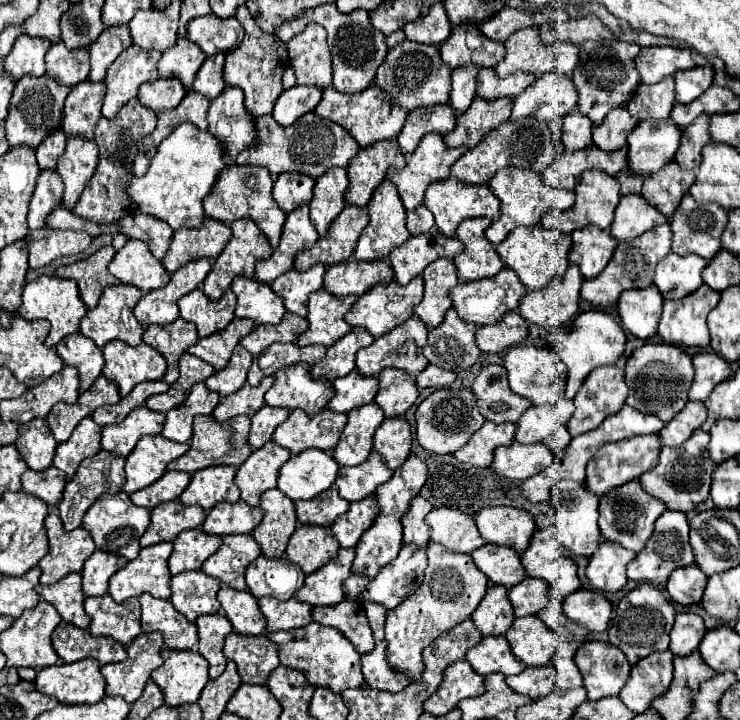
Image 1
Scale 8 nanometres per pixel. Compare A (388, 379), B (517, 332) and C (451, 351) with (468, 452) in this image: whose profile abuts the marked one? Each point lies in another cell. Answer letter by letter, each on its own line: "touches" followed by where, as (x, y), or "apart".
A: apart
B: apart
C: apart

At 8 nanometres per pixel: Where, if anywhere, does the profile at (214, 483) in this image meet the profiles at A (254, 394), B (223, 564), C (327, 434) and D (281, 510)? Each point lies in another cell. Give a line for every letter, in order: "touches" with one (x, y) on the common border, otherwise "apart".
A: apart
B: apart
C: apart
D: apart

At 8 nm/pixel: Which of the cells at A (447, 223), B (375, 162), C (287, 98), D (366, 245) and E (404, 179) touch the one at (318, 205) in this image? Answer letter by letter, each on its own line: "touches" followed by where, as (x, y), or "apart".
A: apart
B: touches (347, 185)
C: apart
D: apart
E: apart

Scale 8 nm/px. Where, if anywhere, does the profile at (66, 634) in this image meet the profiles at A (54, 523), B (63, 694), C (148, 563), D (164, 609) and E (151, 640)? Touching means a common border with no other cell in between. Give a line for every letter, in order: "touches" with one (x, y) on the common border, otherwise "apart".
A: apart
B: touches (81, 659)
C: apart
D: apart
E: touches (119, 661)

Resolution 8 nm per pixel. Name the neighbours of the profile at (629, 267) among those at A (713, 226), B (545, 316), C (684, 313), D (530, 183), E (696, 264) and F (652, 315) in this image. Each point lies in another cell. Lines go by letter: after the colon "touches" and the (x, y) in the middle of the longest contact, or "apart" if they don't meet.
A: touches (671, 235)
B: touches (580, 289)
C: apart
D: apart
E: touches (656, 266)
F: touches (629, 289)

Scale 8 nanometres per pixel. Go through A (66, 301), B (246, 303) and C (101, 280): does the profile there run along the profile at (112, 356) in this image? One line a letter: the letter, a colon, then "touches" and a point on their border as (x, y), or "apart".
A: apart
B: apart
C: apart

